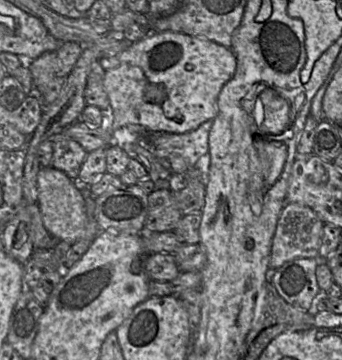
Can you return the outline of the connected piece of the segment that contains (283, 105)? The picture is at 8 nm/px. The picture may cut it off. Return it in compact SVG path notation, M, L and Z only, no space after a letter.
M266 89L255 100L263 106L263 121L260 131L263 134L278 135L289 122L289 104L275 90Z

